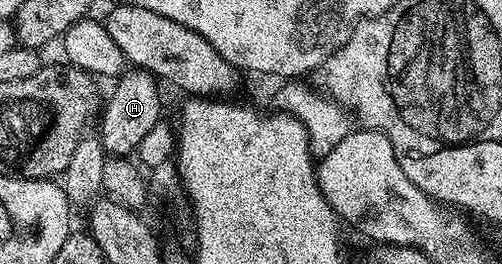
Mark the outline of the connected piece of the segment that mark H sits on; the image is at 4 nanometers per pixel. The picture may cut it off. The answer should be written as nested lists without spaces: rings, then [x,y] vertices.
[[[126,70],[116,77],[113,93],[107,96],[100,113],[99,135],[106,153],[113,158],[129,158],[136,153],[143,138],[151,128],[163,120],[161,114],[161,92],[157,77],[142,70]]]

